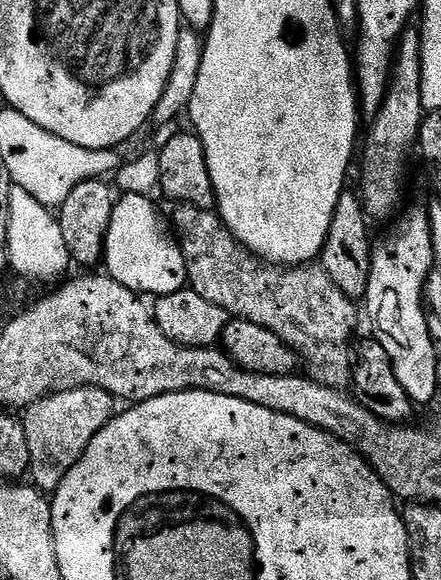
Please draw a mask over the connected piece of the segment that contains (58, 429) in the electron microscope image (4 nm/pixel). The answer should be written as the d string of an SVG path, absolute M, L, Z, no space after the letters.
M74 387L70 391L54 391L23 412L26 441L30 445L30 479L41 492L54 493L62 485L66 473L86 453L90 441L106 426L114 414L112 394L100 387Z

